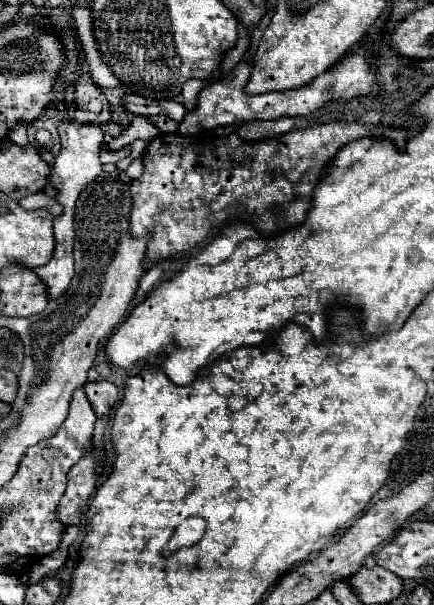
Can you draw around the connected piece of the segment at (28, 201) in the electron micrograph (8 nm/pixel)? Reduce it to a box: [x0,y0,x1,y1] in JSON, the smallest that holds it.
[18,192,62,216]

